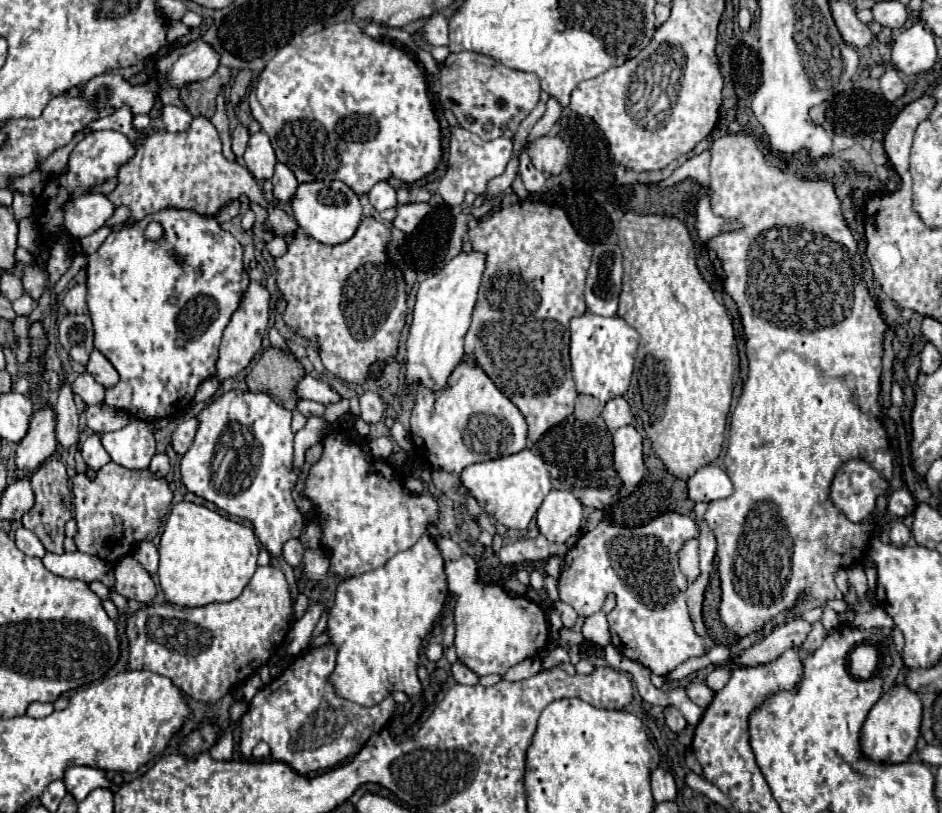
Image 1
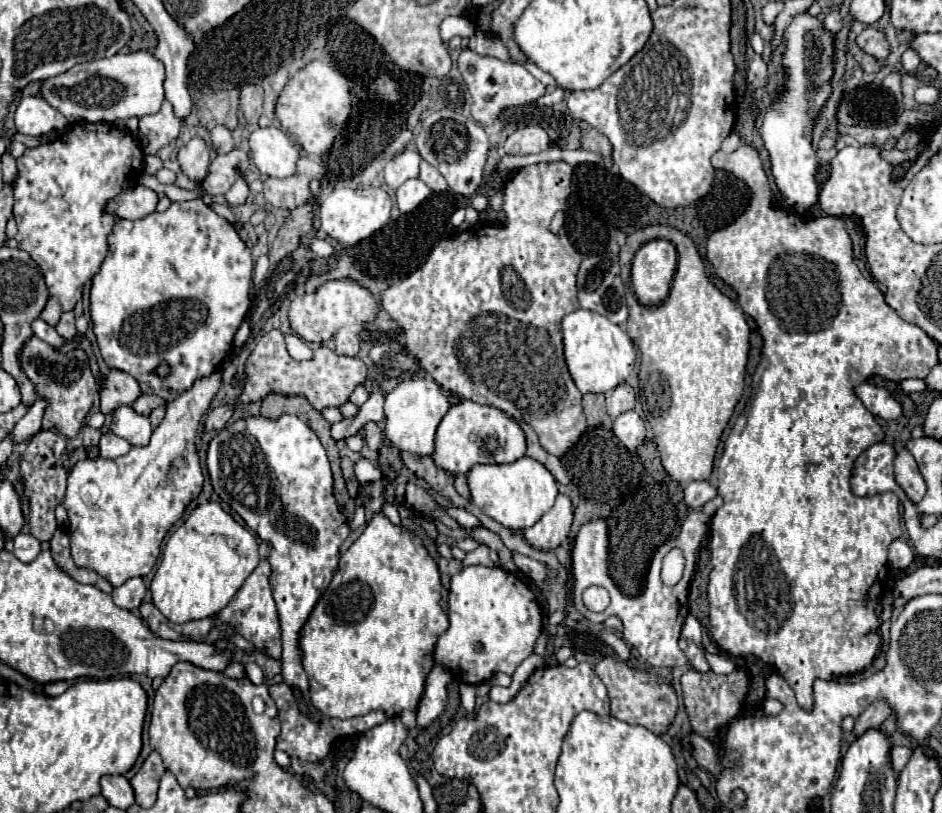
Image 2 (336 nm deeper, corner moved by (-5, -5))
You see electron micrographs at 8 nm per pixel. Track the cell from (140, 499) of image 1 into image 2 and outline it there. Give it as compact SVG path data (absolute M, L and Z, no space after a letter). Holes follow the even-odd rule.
M215 370L209 376L197 378L189 390L167 404L167 414L163 422L153 430L151 442L147 446L133 446L125 456L107 460L81 460L73 466L67 478L67 494L63 506L69 514L69 540L71 556L77 566L91 568L103 576L111 586L121 586L127 578L145 576L155 566L163 538L169 528L183 516L187 504L199 496L203 486L203 474L199 466L199 456L195 450L195 436L203 414L217 396L221 388L223 372Z

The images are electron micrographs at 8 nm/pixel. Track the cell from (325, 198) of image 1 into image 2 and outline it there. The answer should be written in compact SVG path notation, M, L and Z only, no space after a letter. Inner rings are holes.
M337 186L319 206L319 220L321 230L331 236L333 240L353 246L365 238L369 238L373 232L383 228L389 222L391 212L391 196L383 188L363 188L355 190L351 186Z

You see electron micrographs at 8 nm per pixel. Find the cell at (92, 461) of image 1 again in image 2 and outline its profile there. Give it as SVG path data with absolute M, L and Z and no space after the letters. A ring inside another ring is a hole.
M107 432L101 436L99 442L99 452L103 458L119 458L123 454L127 454L131 450L131 444L119 436L115 436L113 432Z

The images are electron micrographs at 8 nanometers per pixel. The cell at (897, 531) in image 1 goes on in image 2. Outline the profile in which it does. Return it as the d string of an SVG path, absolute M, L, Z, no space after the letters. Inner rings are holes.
M903 538L893 540L891 546L889 546L889 562L891 562L895 568L905 570L905 568L913 562L913 548L911 548Z

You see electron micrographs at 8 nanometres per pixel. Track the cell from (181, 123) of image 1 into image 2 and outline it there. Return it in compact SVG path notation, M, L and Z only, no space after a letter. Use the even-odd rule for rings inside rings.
M165 100L161 112L139 118L139 132L147 138L147 154L157 154L159 148L167 146L179 136L181 120L175 116L173 106Z

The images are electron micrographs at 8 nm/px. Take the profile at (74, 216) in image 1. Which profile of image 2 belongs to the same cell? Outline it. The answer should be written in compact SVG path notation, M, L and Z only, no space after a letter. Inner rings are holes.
M137 184L133 188L123 190L119 196L115 196L105 206L105 212L117 218L125 218L125 220L139 220L141 216L155 212L155 206L157 206L157 194Z

